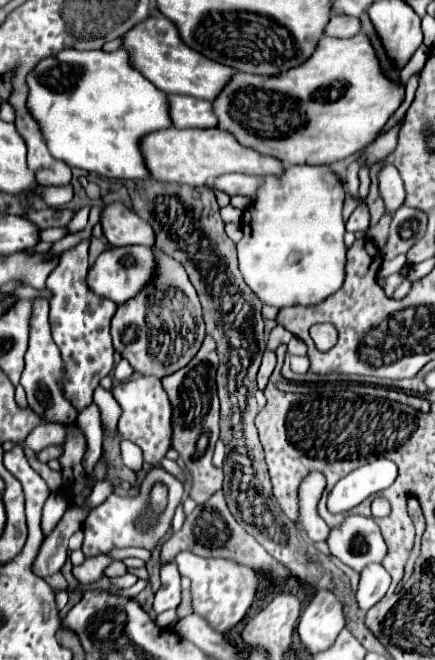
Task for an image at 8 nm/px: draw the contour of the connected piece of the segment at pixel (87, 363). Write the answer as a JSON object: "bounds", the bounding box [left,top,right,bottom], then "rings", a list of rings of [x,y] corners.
{"bounds":[46,239,116,411],"rings":[[[90,239],[80,241],[76,247],[66,249],[60,255],[60,265],[48,275],[46,287],[54,293],[50,299],[50,325],[54,343],[60,347],[64,357],[64,395],[68,401],[82,411],[92,403],[92,393],[98,387],[100,379],[106,377],[114,367],[114,347],[110,339],[110,319],[116,311],[116,303],[106,297],[96,297],[88,289],[88,245]]]}

